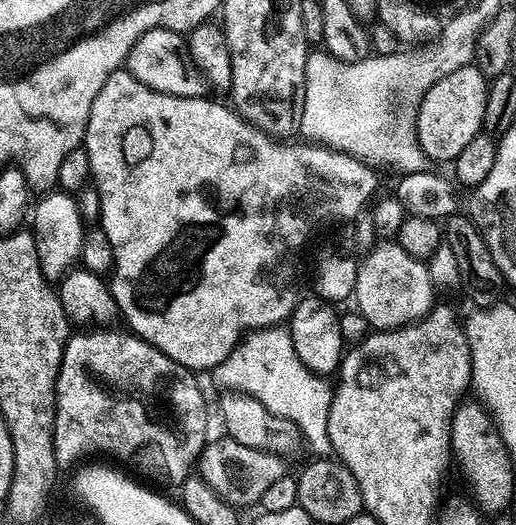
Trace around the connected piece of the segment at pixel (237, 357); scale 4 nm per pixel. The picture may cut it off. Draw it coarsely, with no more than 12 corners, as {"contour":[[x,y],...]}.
{"contour":[[287,327],[257,328],[210,376],[333,455],[333,385]]}

